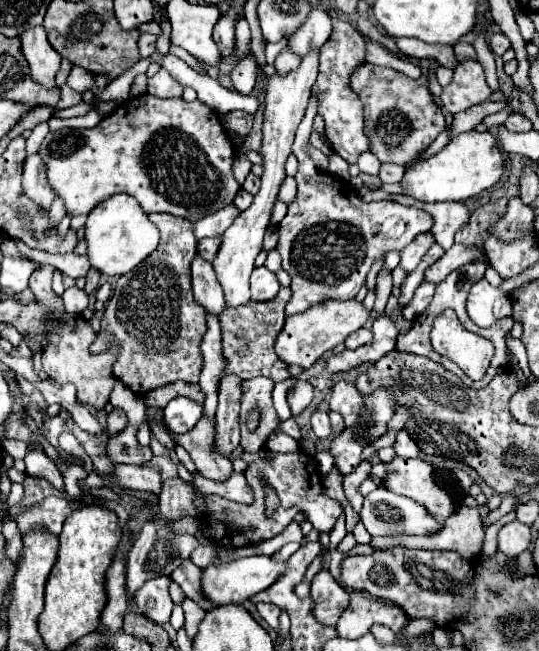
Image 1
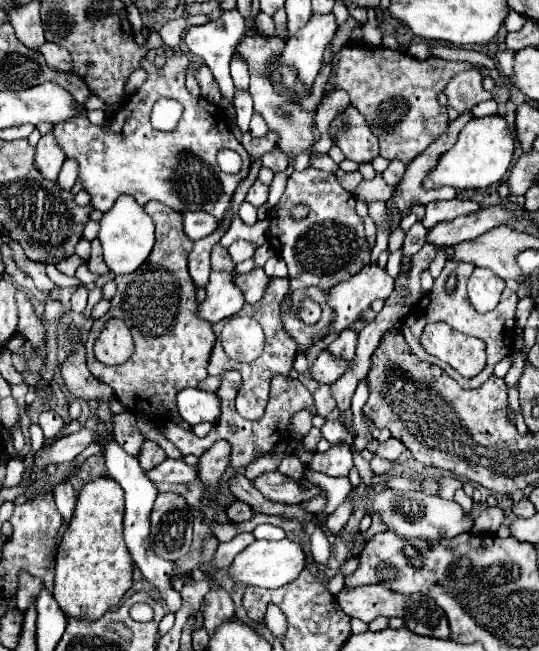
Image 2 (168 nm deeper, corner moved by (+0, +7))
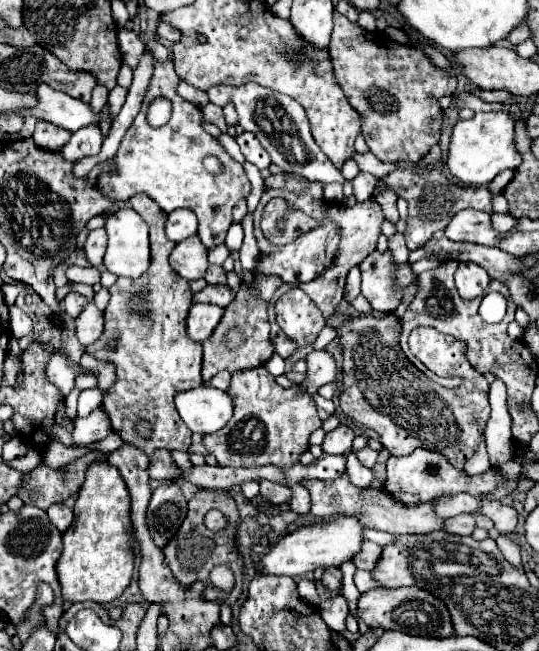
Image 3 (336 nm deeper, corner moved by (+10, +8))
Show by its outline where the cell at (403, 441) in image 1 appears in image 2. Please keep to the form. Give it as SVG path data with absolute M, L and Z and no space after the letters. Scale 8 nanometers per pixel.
M391 437L387 439L385 443L379 443L379 449L377 449L377 455L383 457L383 459L399 459L399 455L405 451L403 443L399 443L399 439Z

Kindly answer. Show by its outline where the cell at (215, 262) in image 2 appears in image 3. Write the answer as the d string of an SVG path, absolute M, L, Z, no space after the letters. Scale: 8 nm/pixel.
M209 266L205 280L207 284L225 284L225 270L221 266Z

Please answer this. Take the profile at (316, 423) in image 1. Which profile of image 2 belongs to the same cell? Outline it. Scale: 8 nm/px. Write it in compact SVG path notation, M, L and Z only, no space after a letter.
M327 419L325 425L321 427L321 433L323 433L323 437L325 437L331 445L337 445L337 443L347 443L347 445L351 445L351 443L353 443L353 433L349 433L339 421Z

